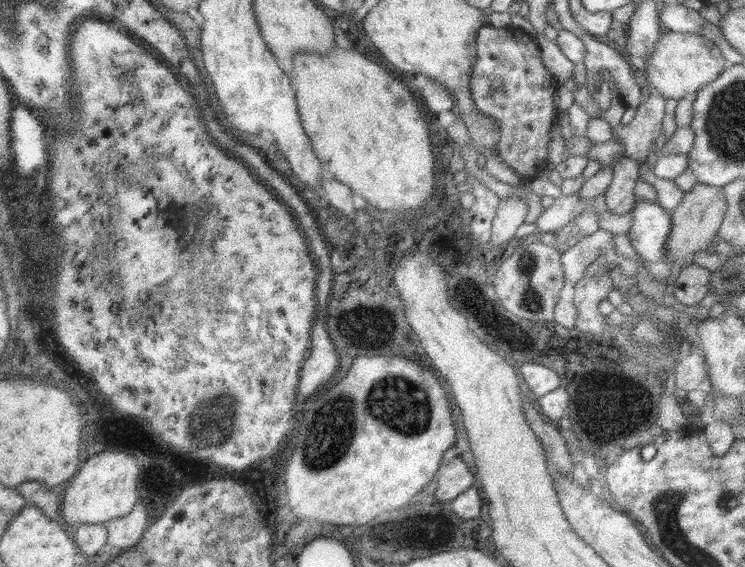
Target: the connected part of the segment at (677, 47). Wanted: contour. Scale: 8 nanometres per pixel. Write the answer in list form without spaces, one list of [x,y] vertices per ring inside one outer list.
[[[663,30],[646,63],[646,82],[653,93],[660,94],[666,100],[680,100],[712,82],[729,64],[720,48],[701,34]]]

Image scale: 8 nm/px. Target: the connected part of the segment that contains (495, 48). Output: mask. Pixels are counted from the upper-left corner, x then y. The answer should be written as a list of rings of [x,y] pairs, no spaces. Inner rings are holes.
[[[488,24],[478,29],[476,37],[476,62],[472,63],[470,73],[470,92],[476,108],[498,123],[500,138],[496,140],[496,155],[502,159],[518,176],[538,176],[547,167],[547,150],[550,142],[550,130],[557,118],[558,108],[554,94],[558,82],[550,71],[546,70],[536,40],[516,27],[497,29]]]

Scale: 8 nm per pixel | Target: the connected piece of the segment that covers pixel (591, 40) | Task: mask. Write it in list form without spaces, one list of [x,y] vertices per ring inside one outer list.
[[[583,35],[582,42],[586,46],[584,66],[590,84],[596,84],[596,76],[602,69],[608,71],[611,76],[610,84],[614,88],[614,95],[620,97],[626,107],[637,108],[640,102],[640,86],[634,79],[630,65],[618,50],[599,42],[594,36]]]

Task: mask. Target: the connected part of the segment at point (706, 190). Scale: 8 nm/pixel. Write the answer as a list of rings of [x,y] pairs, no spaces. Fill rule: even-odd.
[[[698,183],[692,190],[685,192],[676,209],[669,213],[672,227],[667,240],[667,264],[670,270],[663,274],[662,278],[658,278],[659,282],[672,283],[682,268],[693,264],[694,253],[698,251],[706,253],[708,246],[713,246],[714,251],[714,237],[720,229],[726,212],[727,199],[723,188]]]

